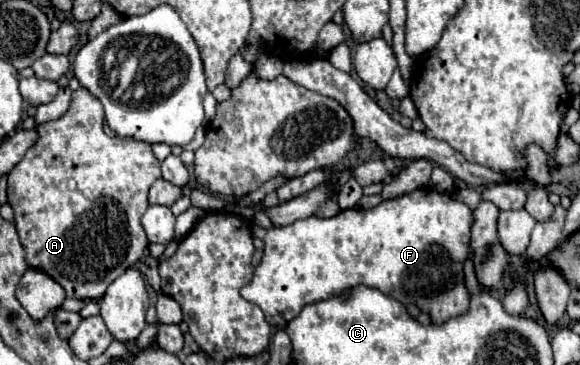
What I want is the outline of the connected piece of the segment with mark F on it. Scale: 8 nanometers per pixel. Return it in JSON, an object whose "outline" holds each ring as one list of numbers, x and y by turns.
{"outline":[[420,188,410,194,382,200,370,210,352,208,342,210,332,218,304,218,288,226,262,230,258,234,264,240,264,256,254,270,252,280,240,290,240,294,262,308,268,324,284,328,306,304,340,294,346,288,364,284,378,288,380,292,400,300,402,304,416,304,422,312,432,316,434,324,460,316,468,310,468,290,464,286,464,262,468,256,472,210,456,202,450,194,440,194,432,188]]}

